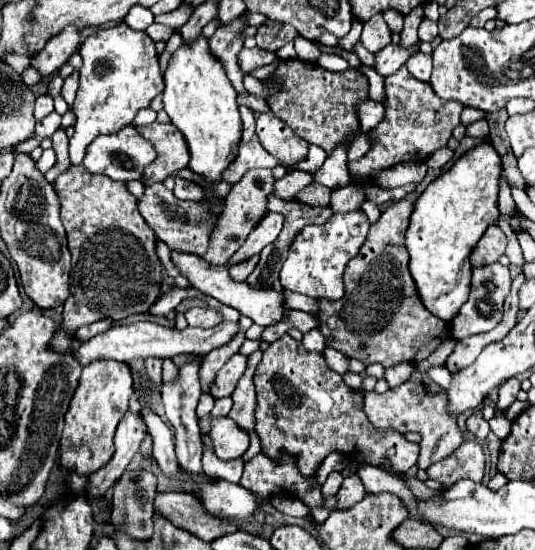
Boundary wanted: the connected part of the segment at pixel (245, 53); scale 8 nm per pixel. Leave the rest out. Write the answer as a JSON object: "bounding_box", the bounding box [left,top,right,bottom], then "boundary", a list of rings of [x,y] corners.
{"bounding_box":[239,48,275,74],"boundary":[[[243,48],[239,52],[239,68],[243,74],[251,74],[255,68],[271,64],[275,60],[273,52],[267,52],[263,48]]]}

